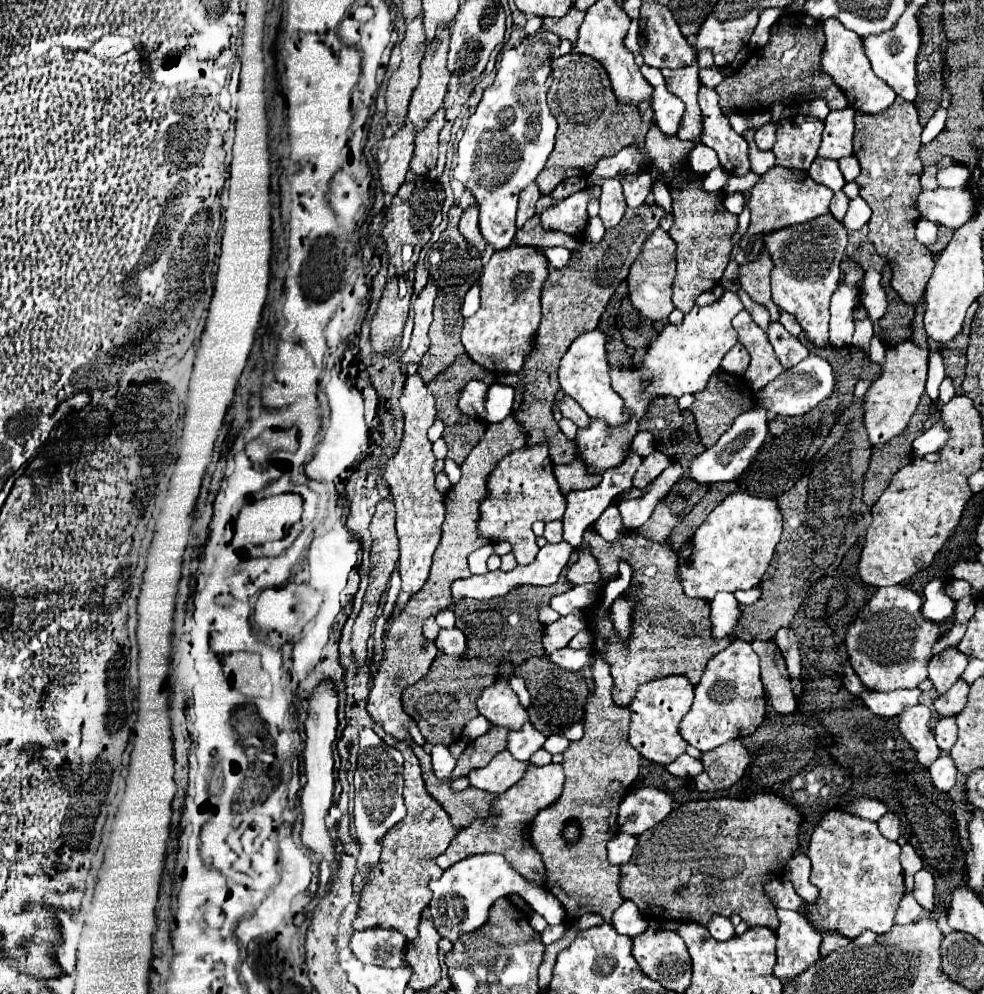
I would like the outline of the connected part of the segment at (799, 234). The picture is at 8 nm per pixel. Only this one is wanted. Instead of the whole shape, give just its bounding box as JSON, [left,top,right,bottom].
[762,213,848,347]

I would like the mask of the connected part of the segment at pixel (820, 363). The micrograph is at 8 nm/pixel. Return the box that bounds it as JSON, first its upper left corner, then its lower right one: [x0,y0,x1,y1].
[762,355,834,415]

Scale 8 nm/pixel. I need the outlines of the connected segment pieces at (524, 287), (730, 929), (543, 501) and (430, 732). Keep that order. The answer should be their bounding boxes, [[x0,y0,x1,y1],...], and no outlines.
[[462,247,548,373],[706,915,734,941],[480,445,564,565],[402,655,500,753]]

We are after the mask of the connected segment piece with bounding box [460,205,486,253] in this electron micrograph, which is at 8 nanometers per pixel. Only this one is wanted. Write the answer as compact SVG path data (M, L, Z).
M476 205L468 207L468 209L462 213L460 233L462 233L480 253L484 251L486 241L484 241L484 237L480 235L480 229L478 229L478 207L476 207Z

